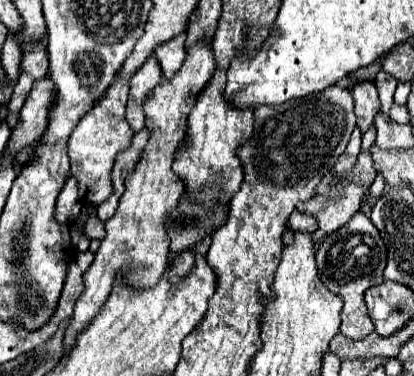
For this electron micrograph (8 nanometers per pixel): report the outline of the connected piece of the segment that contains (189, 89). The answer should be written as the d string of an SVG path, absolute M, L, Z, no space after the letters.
M204 38L202 42L192 44L188 48L186 60L182 62L182 68L178 70L178 74L174 74L168 80L162 80L158 88L154 88L148 94L144 102L144 116L146 116L146 130L150 132L150 138L144 152L140 154L140 162L124 182L126 190L124 190L124 196L120 198L120 206L116 214L104 222L106 236L102 238L96 258L84 276L86 290L78 298L78 304L74 306L74 316L66 330L66 352L76 344L78 334L102 310L106 298L110 296L112 282L118 270L124 270L126 280L138 288L154 286L160 280L162 272L166 270L170 242L166 236L164 222L166 222L166 214L178 204L184 188L184 182L172 170L172 162L174 162L174 154L186 142L188 114L194 108L198 94L212 80L214 70L216 70L216 60L214 60L212 42Z

